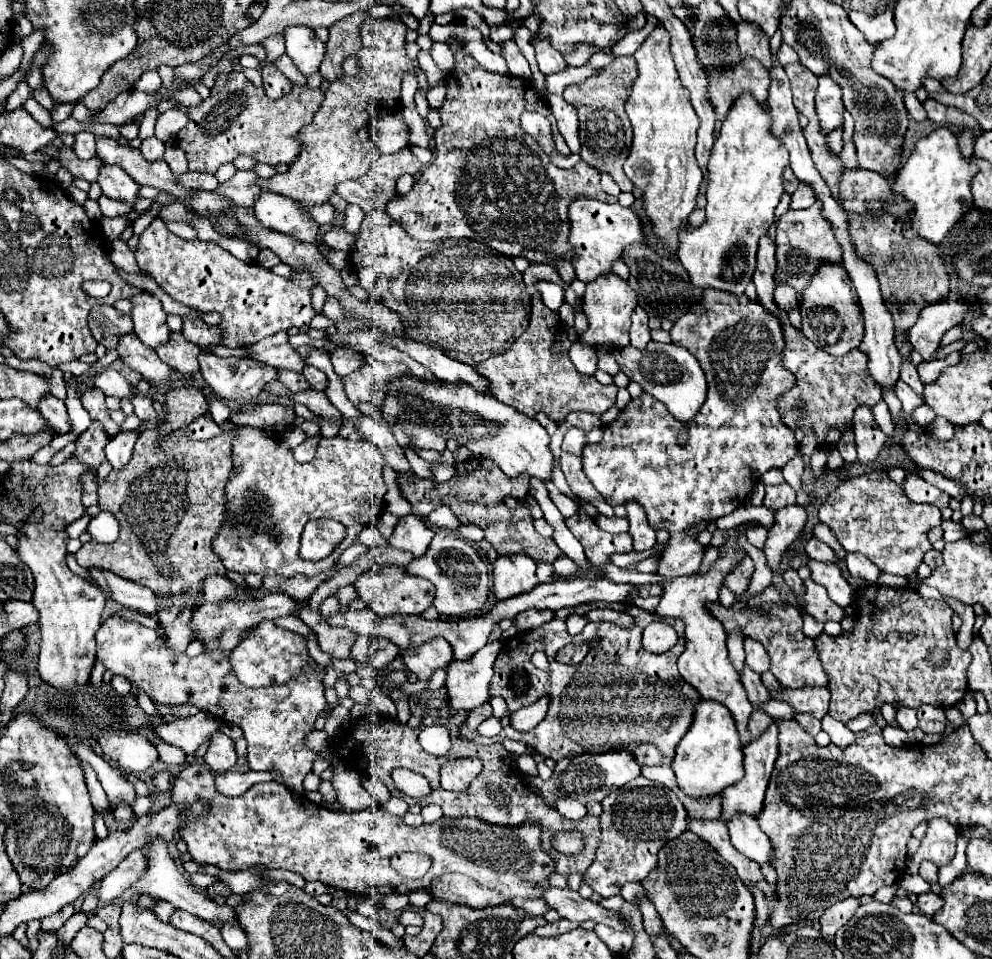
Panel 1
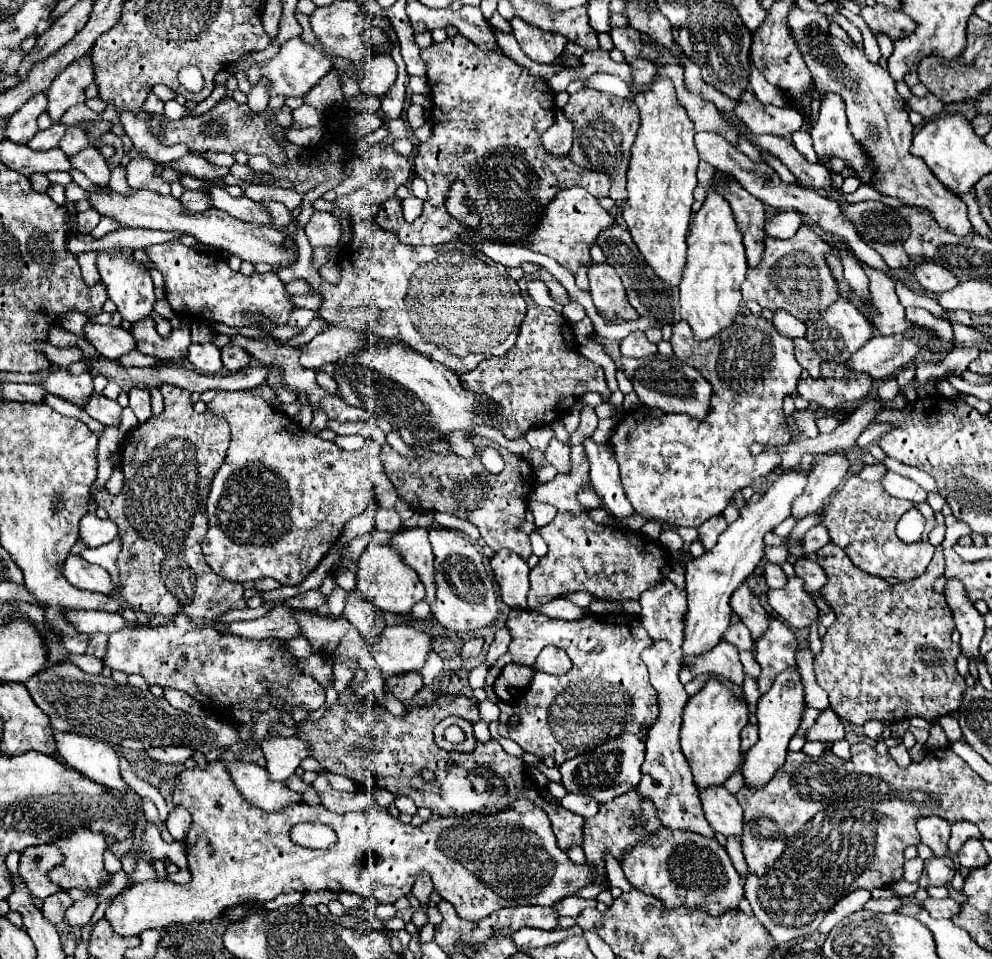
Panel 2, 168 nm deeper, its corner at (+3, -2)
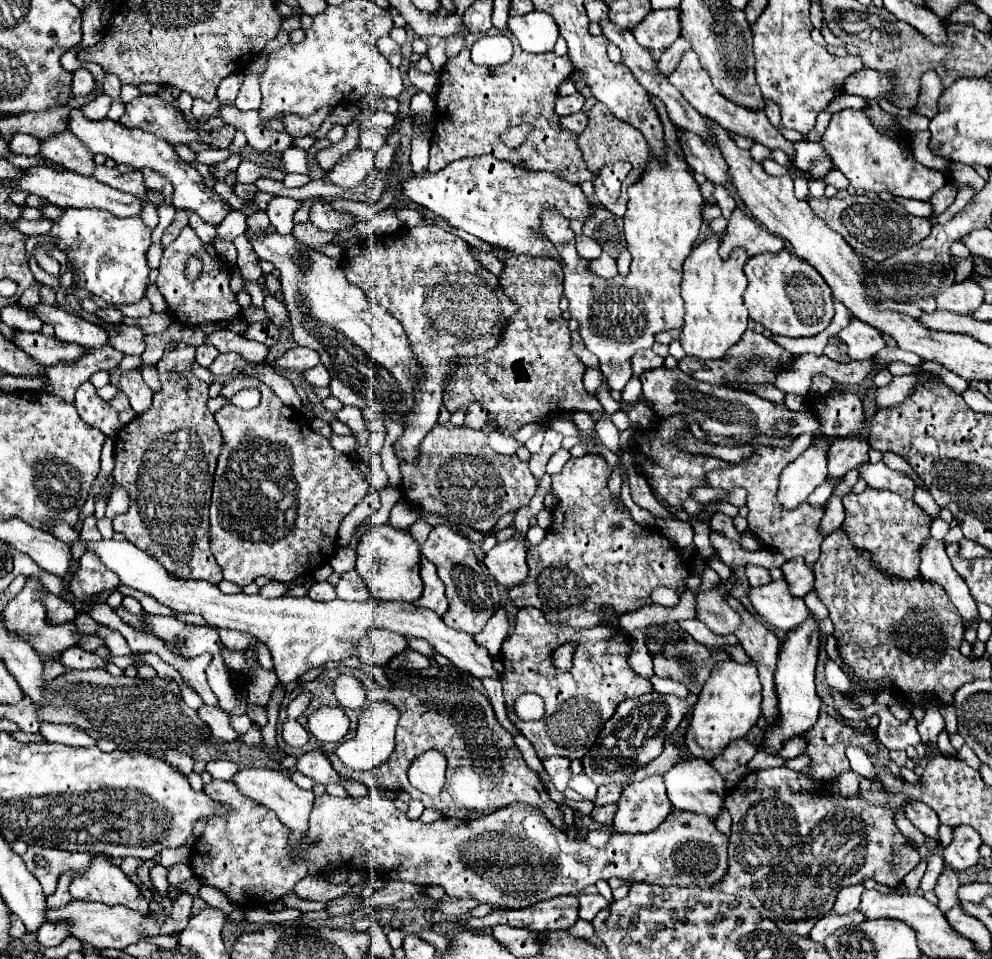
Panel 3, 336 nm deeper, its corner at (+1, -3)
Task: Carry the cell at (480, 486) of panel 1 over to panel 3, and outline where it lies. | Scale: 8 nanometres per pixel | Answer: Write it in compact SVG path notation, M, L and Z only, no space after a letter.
M451 422L445 426L435 426L431 430L431 434L427 434L421 442L421 452L419 458L415 462L401 462L401 492L403 498L417 510L425 510L425 512L435 512L445 516L449 522L455 524L465 524L481 534L487 534L493 530L495 522L505 514L511 512L515 508L527 506L533 492L537 490L539 480L531 474L529 470L529 462L521 462L515 454L513 456L505 456L505 454L497 454L495 450L491 450L491 446L487 444L487 436L483 432L471 430L467 426L453 426Z

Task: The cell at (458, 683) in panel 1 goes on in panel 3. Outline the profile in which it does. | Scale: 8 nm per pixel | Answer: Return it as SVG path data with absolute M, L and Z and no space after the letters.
M499 608L499 612L495 612L495 616L491 616L491 620L485 624L485 628L475 634L475 642L479 646L483 646L493 658L499 654L503 640L507 638L509 626L507 626L507 614L503 608Z

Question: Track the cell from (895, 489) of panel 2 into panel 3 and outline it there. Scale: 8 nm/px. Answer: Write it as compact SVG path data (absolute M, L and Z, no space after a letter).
M883 462L863 464L863 466L859 466L859 474L861 474L861 478L865 478L865 482L867 482L871 488L891 490L891 492L897 492L899 496L903 496L903 498L907 498L907 500L913 498L913 492L915 492L913 480L909 480L909 478L907 478L905 474L901 474L901 472L889 470Z

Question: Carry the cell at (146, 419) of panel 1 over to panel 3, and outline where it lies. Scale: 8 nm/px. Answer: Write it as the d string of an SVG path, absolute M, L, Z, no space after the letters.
M139 368L127 370L127 372L121 374L121 378L119 378L119 390L129 398L131 408L135 410L135 414L143 414L145 410L151 408L153 392L151 392L151 388L143 382Z

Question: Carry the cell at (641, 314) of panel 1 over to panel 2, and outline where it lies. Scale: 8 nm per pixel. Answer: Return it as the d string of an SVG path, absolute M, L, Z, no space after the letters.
M641 331L631 333L621 343L621 355L623 357L649 357L657 353L657 345L649 343Z

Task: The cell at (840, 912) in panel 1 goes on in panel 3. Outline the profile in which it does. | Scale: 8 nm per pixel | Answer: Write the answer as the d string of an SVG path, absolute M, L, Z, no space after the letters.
M857 884L857 886L851 886L851 888L843 888L839 894L837 894L837 900L835 900L835 906L833 906L833 912L835 914L849 914L849 912L855 912L861 904L861 894L865 892L865 886Z

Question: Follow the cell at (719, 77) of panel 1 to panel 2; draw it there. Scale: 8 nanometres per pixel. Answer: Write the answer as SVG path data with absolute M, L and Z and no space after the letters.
M745 91L735 109L737 117L749 127L751 133L763 135L773 133L787 137L803 127L803 115L793 107L773 107L761 105L751 91Z

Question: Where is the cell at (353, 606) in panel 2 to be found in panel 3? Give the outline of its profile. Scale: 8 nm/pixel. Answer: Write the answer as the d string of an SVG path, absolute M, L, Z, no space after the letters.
M351 570L347 574L343 574L339 578L339 584L337 584L337 598L345 598L345 600L353 600L353 602L363 602L363 600L369 600L369 592L367 592L367 586L363 584L363 578Z

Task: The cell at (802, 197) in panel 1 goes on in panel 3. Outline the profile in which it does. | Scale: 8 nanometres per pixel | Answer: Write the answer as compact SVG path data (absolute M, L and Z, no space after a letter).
M735 208L731 218L729 218L729 224L727 224L727 236L721 244L721 256L727 258L729 252L737 246L743 246L749 256L755 256L759 252L779 252L779 250L783 250L785 240L767 232L749 214L745 216L743 210Z

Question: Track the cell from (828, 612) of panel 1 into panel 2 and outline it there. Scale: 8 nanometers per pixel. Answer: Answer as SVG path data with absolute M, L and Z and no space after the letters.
M789 577L787 585L781 589L769 589L767 603L789 627L795 629L809 627L819 619L819 611L811 595L803 589L803 581L799 577Z

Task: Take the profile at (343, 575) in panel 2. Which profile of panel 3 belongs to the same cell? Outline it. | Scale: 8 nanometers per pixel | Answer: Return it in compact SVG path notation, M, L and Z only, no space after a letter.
M351 540L347 548L339 548L335 558L331 560L331 566L335 570L335 574L343 576L345 572L355 568L355 548L357 548L357 540Z

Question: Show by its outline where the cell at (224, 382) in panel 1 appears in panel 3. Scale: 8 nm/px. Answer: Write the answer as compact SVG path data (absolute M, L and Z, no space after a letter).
M203 344L197 348L197 362L205 368L209 368L217 356L219 356L219 350L213 348L211 344Z

